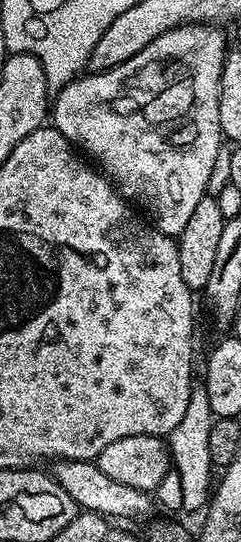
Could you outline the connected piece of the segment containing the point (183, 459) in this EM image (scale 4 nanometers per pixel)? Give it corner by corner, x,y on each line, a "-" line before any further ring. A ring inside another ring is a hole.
194,386
188,399
187,410
183,413
182,419
179,419
178,426
172,428
167,438
170,462
174,473
179,475
182,486
182,510
184,512
204,510
212,496
215,466
211,459
211,451
208,450
208,436
211,435
214,420
205,387

